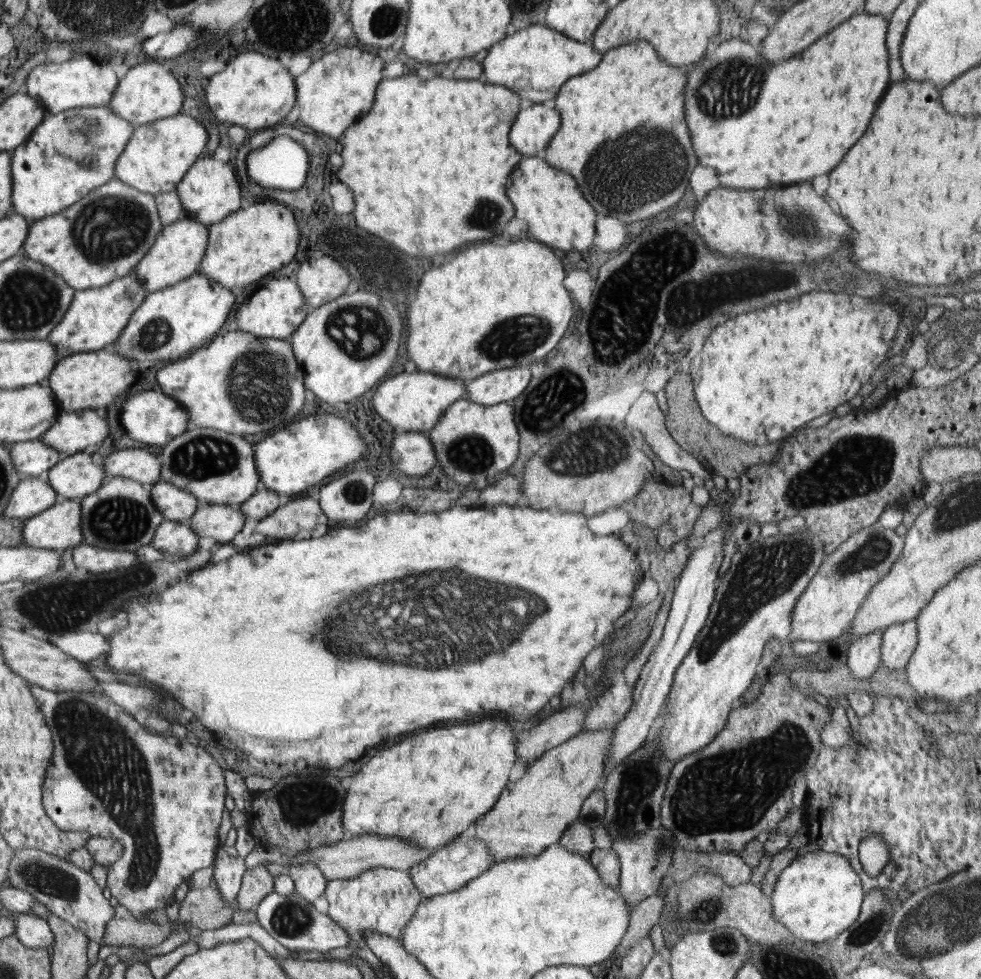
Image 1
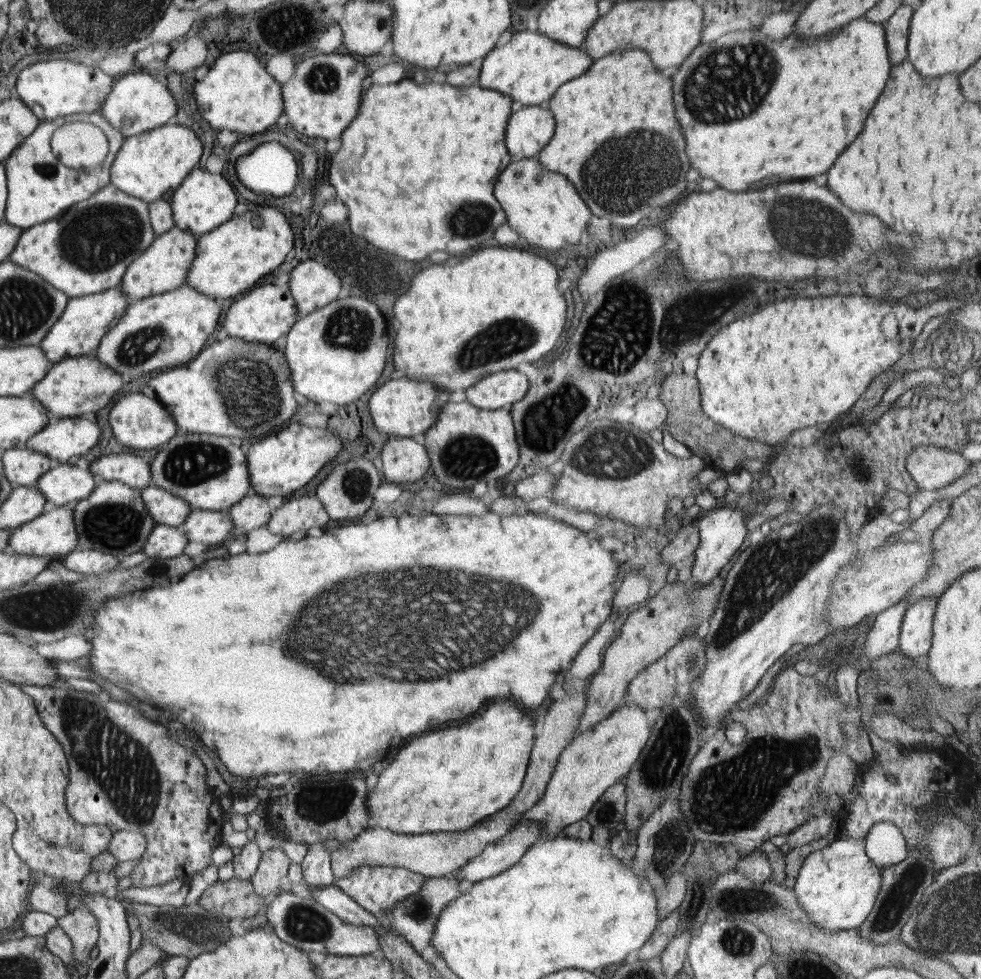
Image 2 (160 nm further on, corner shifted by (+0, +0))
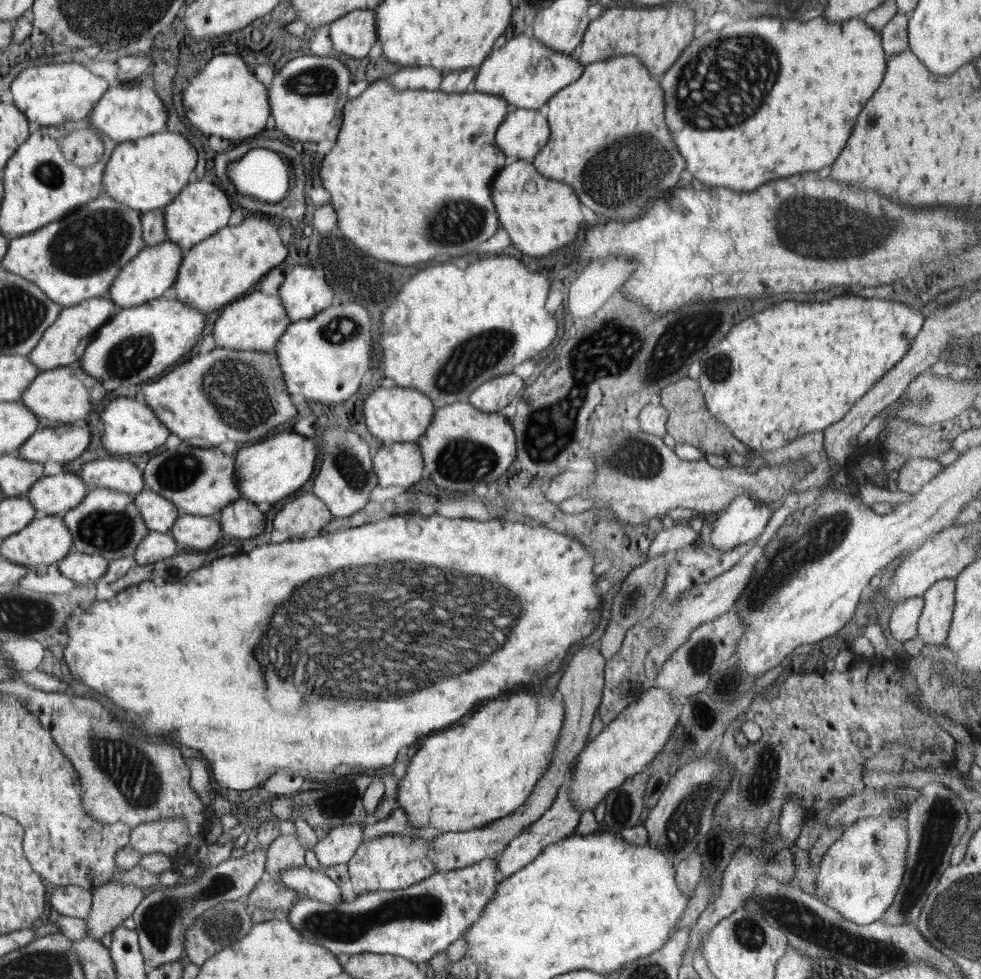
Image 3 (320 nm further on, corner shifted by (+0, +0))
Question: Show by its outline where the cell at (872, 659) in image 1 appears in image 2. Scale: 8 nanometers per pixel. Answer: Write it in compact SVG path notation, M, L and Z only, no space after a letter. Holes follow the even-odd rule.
M907 602L895 604L877 615L874 625L868 632L864 642L866 658L879 659L883 654L896 651L904 615L907 611Z

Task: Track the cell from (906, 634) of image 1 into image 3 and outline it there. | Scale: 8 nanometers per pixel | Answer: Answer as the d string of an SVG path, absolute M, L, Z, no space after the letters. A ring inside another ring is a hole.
M944 579L934 583L923 594L924 608L916 637L924 641L924 646L946 642L956 604L955 590L955 579Z

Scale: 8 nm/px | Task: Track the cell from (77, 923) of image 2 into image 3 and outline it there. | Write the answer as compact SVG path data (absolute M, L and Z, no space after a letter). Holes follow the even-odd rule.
M106 883L105 886L95 888L93 890L92 910L86 918L87 936L100 941L105 934L112 932L126 918L133 915L144 898L146 897L143 887L132 883Z

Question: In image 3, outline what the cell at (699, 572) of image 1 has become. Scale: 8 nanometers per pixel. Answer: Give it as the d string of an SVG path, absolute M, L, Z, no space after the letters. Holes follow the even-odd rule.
M747 495L737 496L714 522L709 542L724 552L754 541L764 532L772 514L768 504Z

